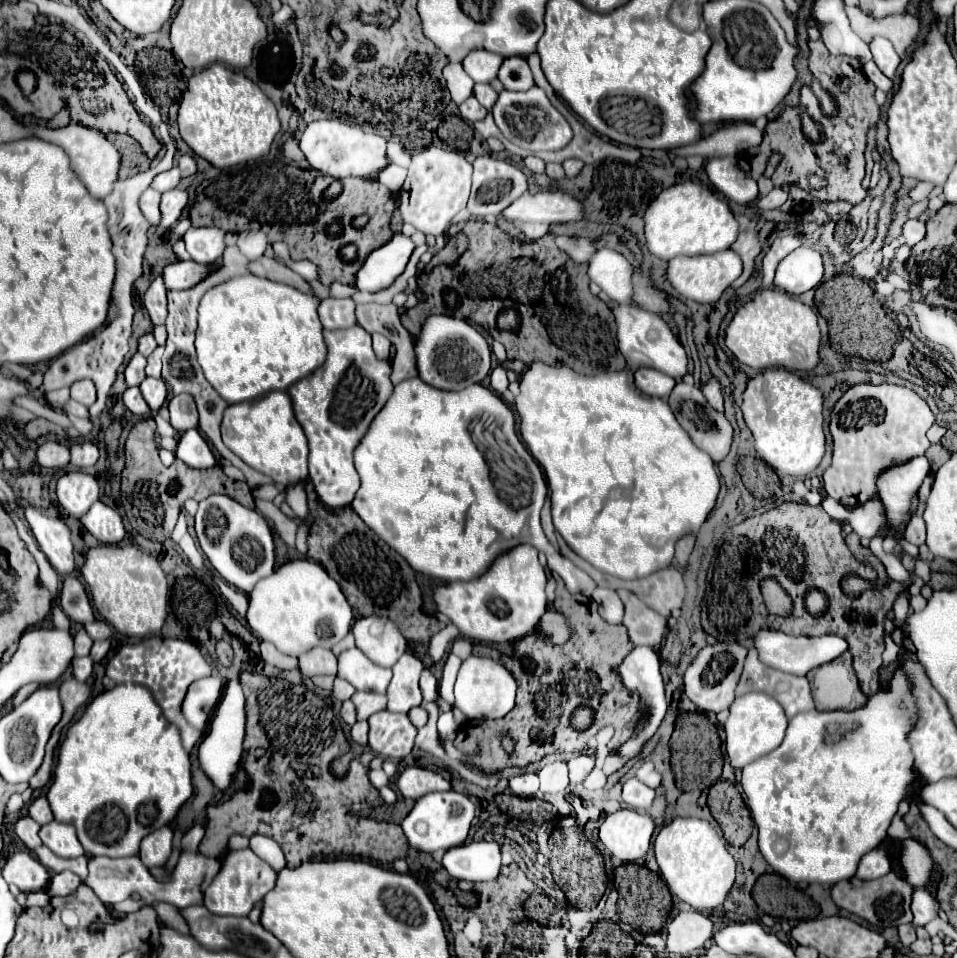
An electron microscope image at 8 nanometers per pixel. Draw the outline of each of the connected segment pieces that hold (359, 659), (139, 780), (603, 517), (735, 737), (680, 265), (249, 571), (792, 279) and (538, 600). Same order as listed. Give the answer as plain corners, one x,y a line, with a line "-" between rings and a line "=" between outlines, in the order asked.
351,648
339,654
337,676
351,682
357,690
385,692
391,680
391,668
377,666
359,648
=
119,684
95,696
87,704
83,716
67,730
59,748
47,800
55,820
77,828
77,838
85,854
125,858
139,852
143,836
169,824
191,794
191,758
181,744
179,728
165,720
159,704
145,686
=
533,362
521,376
521,392
515,398
515,408
521,416
521,438
527,444
529,452
535,456
535,460
543,466
545,476
547,476
547,484
551,490
551,514
553,514
553,526
555,530
563,536
563,540
567,542
567,546
579,554
583,560
591,562
595,568
599,568
605,574
623,578
623,580
635,580
639,576
651,574
659,568
667,568
673,562
673,552
675,552
675,542
687,534
693,532
697,534
697,530
701,528
701,524
707,520
709,512
715,508
717,502
717,494
721,488
715,464
711,460
711,456
707,456
707,452
699,450
691,438
687,436
687,432
683,432
683,428
679,426
679,422
675,420
669,404
661,398
651,398
645,396
643,392
639,392
633,384
633,380
629,378
627,370
621,372
601,372
595,376
583,376
573,372
569,366
547,366
543,362
=
755,692
755,694
745,694
733,702
729,718
723,728
725,728
727,758
731,766
743,768
781,744
785,730
787,730
787,718
785,718
781,704
775,698
=
723,250
715,254
701,254
701,256
675,256
669,260
667,266
667,280
669,284
687,300
695,300
701,304
717,302
723,290
741,276
741,258
733,250
=
211,494
199,502
195,514
195,532
201,550
211,566
235,588
249,594
255,582
275,570
275,544
269,524
255,510
239,504
225,494
=
799,246
787,254
775,274
775,286
787,294
803,294
817,288
823,278
821,254
811,246
=
519,544
497,556
485,574
467,582
449,582
433,588
437,610
445,614
461,632
475,642
511,642
535,630
547,608
547,576
537,558
537,548

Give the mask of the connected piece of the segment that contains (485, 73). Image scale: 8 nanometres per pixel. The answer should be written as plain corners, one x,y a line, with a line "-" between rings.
473,50
465,56
463,68
475,82
491,82
497,78
499,66
503,58
499,54
487,52
487,50

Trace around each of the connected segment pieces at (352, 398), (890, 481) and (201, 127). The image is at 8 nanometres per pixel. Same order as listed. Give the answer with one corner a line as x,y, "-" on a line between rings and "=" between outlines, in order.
361,326
351,328
337,328
337,330
323,330
325,344
327,344
327,360
321,368
317,368
311,376
295,382
287,388
291,400
295,418
301,424
307,440
309,440
309,478
315,484
315,492
319,494
319,500
329,508
345,508
353,502
355,492
359,490
359,476
353,466
353,450
357,448
359,440
369,430
371,420
377,416
377,412
383,408
383,404
389,400
393,392
393,384
389,380
391,376
391,364
389,360
377,360
375,352
371,348
371,334
365,332
=
915,456
905,464
895,464
885,468
875,480
879,500
885,508
887,528
899,534
903,526
911,520
911,504
925,476
929,474
929,460
925,456
=
211,64
189,78
179,104
177,124
181,138
189,148
215,168
229,168
267,156
273,138
281,128
277,108
261,88
241,72
223,64

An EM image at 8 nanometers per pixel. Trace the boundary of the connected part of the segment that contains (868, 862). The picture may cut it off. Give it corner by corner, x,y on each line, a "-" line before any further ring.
881,844
879,848
867,852
867,854
861,858
855,876
857,876
859,880
875,880
875,878
885,876
889,870
891,870
889,852
887,852
887,846

